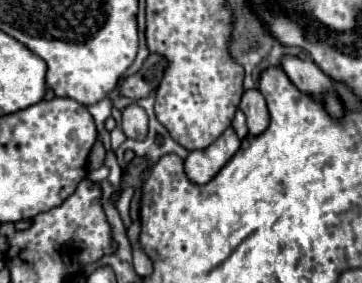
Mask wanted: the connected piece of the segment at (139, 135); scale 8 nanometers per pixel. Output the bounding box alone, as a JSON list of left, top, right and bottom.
[123,103,147,139]

